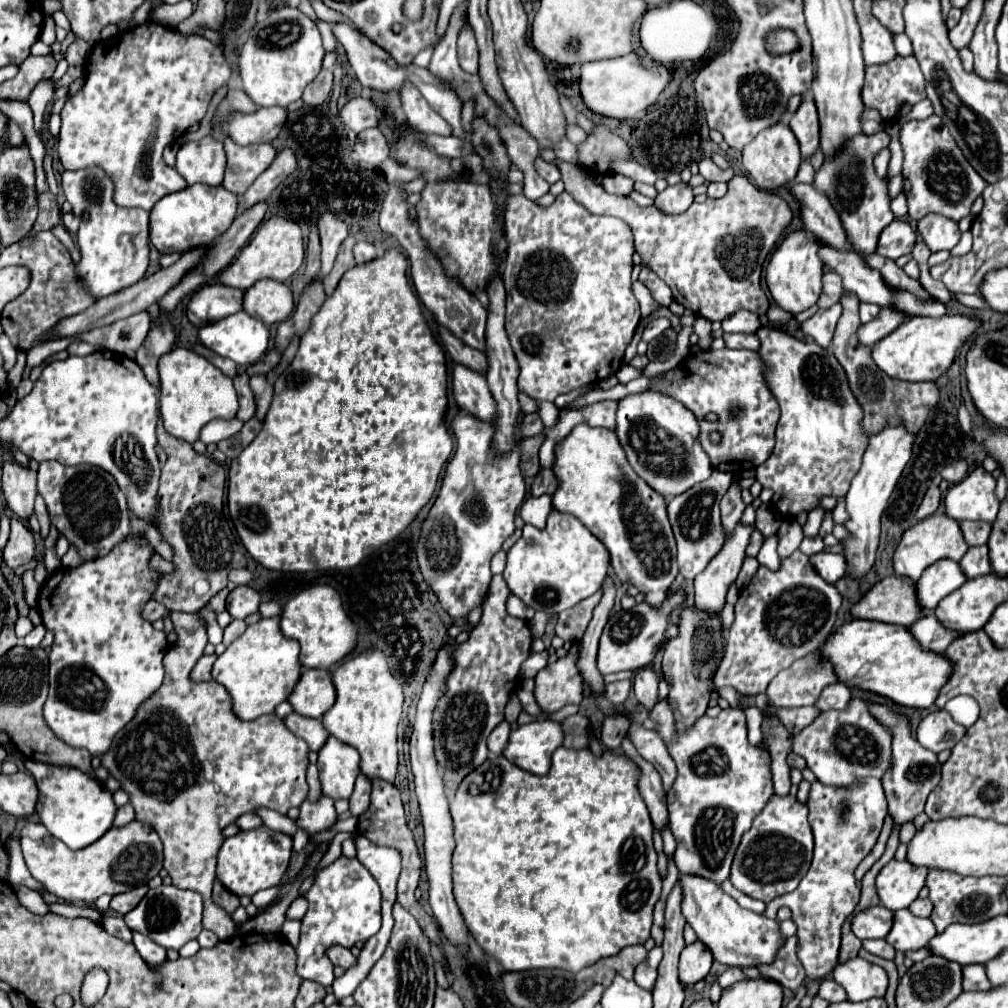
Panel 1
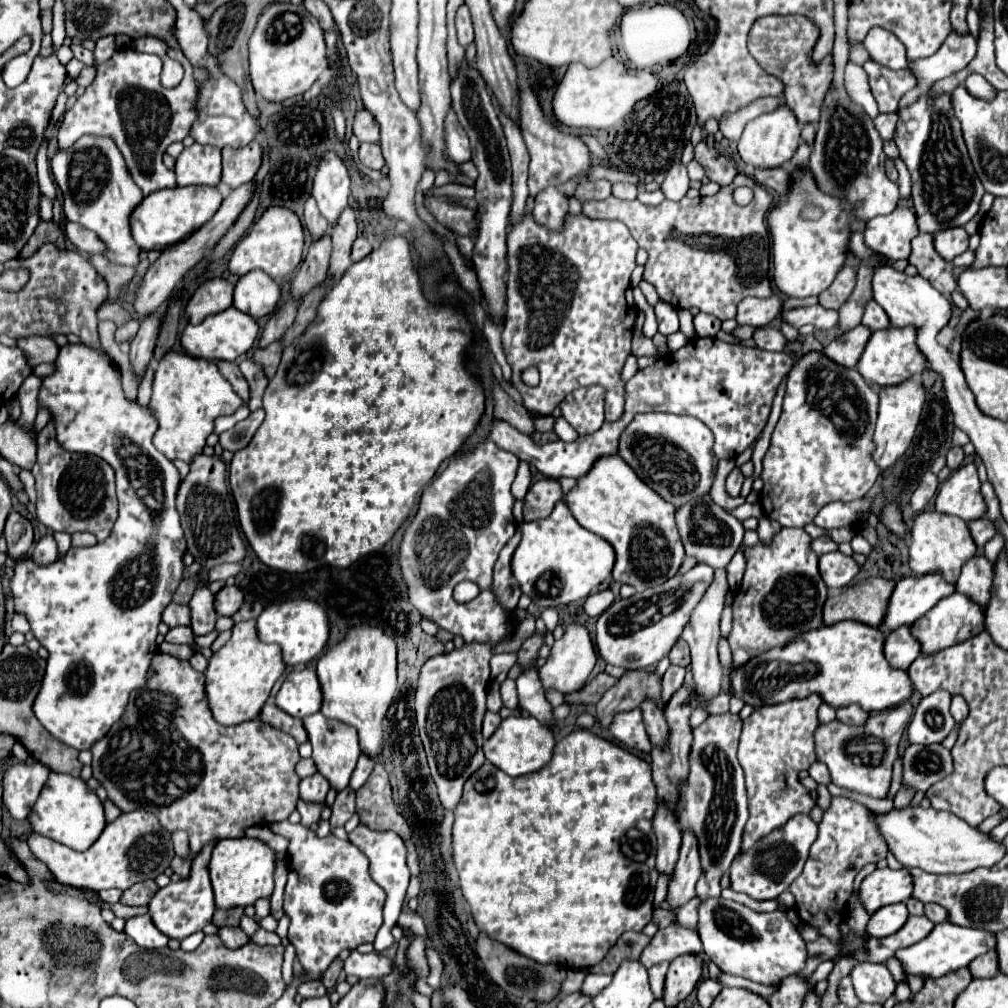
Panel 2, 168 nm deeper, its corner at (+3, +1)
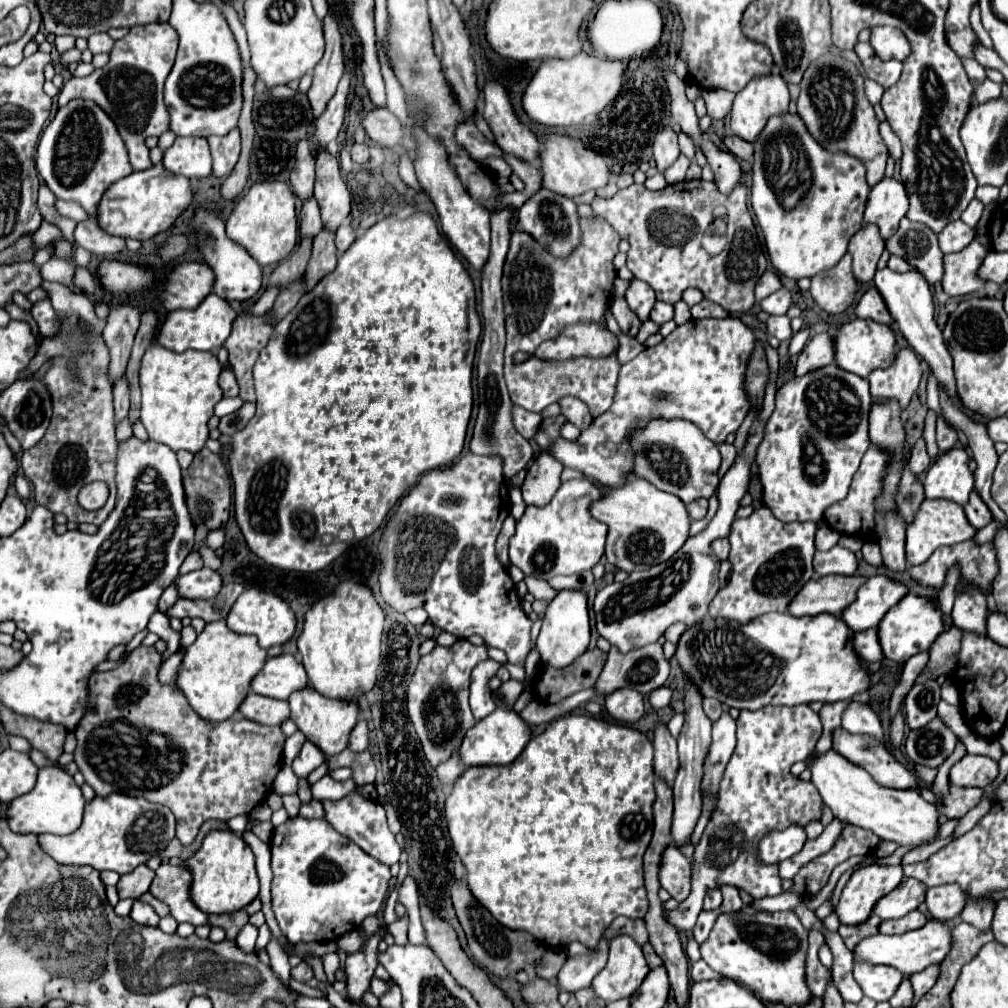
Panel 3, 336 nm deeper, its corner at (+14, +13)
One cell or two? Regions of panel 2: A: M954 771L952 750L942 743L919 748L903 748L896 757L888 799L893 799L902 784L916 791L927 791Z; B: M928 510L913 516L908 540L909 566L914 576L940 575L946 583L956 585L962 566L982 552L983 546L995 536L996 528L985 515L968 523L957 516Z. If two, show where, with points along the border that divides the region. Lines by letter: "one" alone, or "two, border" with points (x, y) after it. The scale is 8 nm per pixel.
A: two, border (900, 754), (902, 761), (901, 781), (903, 783)
B: two, border (968, 523), (967, 527), (970, 535), (979, 551)

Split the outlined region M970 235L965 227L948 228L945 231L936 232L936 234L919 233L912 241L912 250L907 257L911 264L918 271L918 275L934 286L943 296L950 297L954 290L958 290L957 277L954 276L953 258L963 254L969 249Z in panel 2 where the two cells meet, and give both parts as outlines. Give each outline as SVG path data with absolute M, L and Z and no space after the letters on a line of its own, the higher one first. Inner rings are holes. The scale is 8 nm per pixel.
M965 227L948 228L934 235L937 253L940 253L940 256L947 261L953 261L953 258L969 249L969 240L970 235Z
M919 233L912 241L912 250L907 257L918 271L918 275L934 286L943 296L950 297L958 290L957 277L954 276L954 264L944 260L934 245L934 234Z

